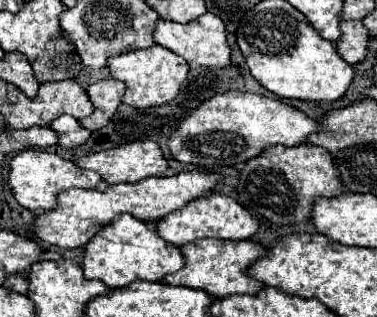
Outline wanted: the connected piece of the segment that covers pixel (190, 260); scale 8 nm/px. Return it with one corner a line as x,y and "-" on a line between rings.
196,239
194,243
186,243
180,247
184,255
184,267
176,273
170,273
162,279
166,285
180,285
190,289
202,289
212,297
226,297
234,293
256,293
264,287
264,283
246,275
250,263
264,255
264,247
252,241
222,241
222,239

